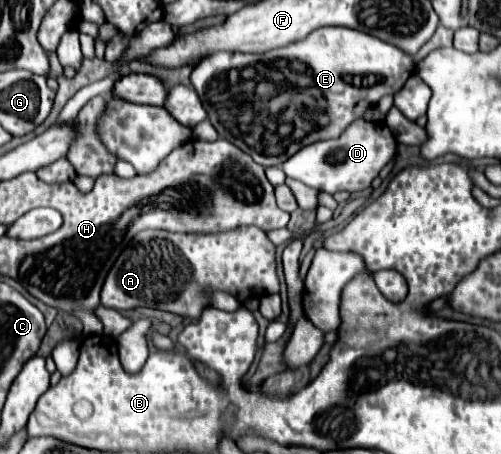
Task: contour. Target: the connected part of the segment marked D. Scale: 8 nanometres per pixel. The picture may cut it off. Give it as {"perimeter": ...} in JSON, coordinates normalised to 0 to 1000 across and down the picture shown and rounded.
{"perimeter":[[[703,267],[683,302],[667,311],[631,311],[627,319],[603,324],[587,346],[563,363],[567,381],[583,394],[603,399],[615,412],[627,412],[635,421],[671,425],[671,421],[727,421],[739,412],[743,394],[762,377],[762,368],[786,346],[790,337],[790,311],[778,293],[778,284],[766,271],[743,271],[743,267]]]}

